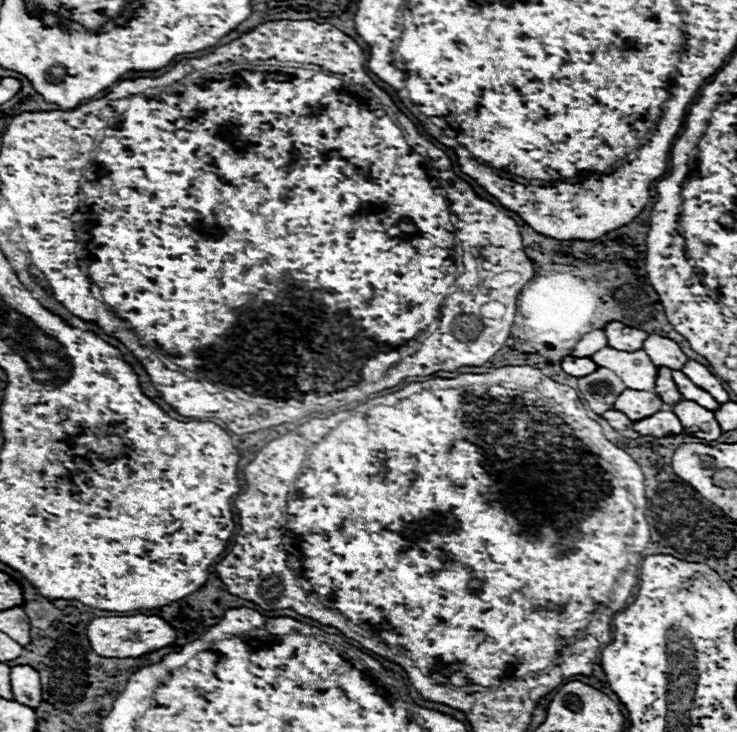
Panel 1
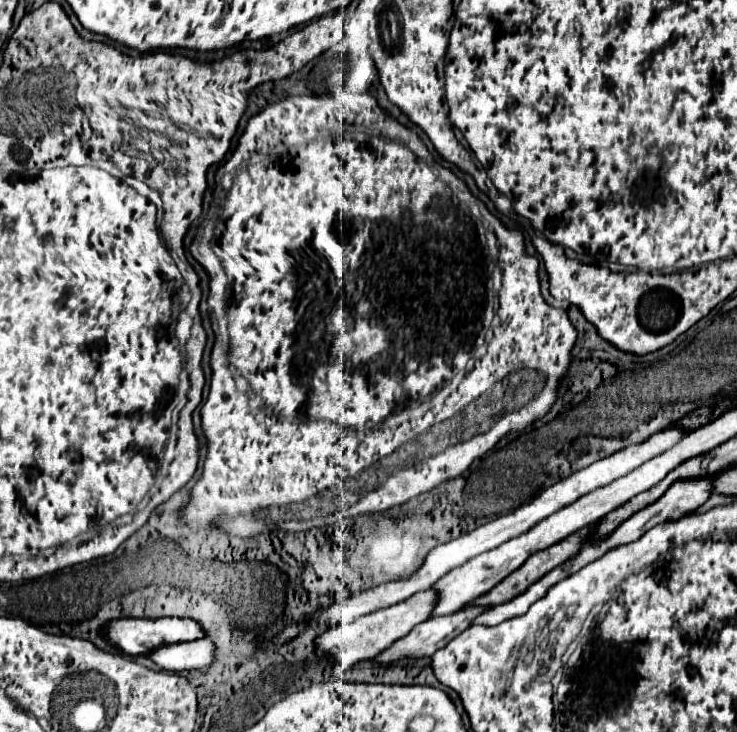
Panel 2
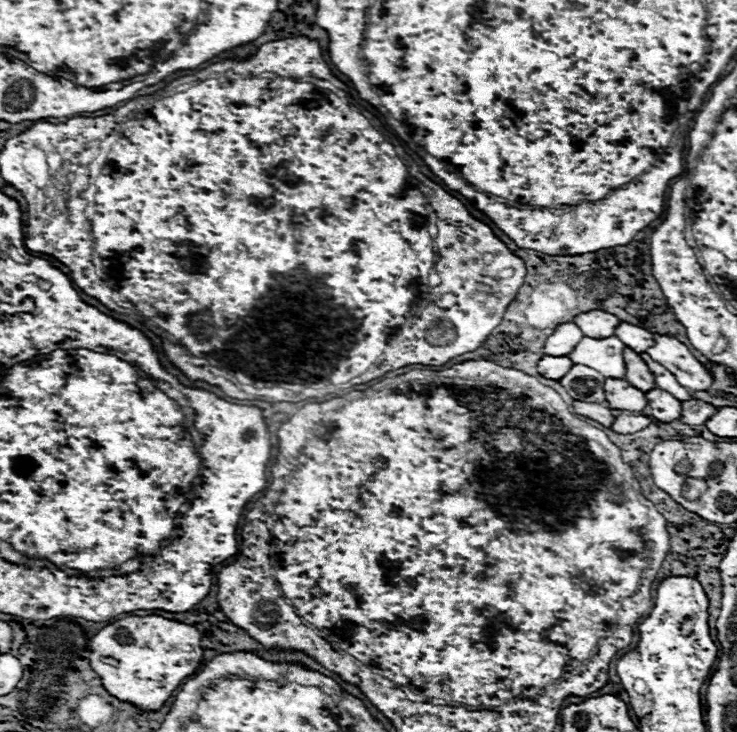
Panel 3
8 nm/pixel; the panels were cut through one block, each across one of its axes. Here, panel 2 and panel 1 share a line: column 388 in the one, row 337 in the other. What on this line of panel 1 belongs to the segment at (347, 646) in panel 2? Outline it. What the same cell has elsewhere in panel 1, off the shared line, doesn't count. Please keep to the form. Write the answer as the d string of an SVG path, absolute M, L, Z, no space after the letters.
M608 322L602 330L604 330L606 338L608 338L608 346L612 346L616 350L626 350L626 352L642 350L642 342L648 336L646 332L624 326L622 322Z

